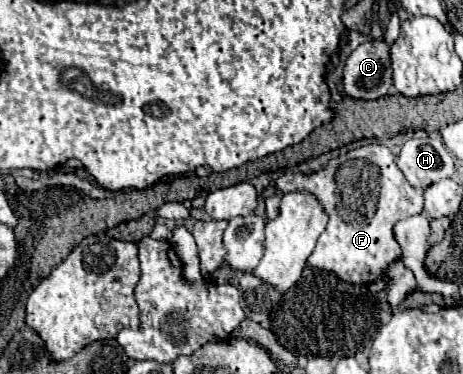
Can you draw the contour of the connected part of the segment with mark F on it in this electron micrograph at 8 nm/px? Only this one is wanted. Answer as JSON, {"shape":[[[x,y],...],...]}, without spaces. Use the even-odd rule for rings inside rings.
{"shape":[[[363,145],[347,151],[309,175],[281,173],[275,179],[275,187],[281,193],[307,191],[319,199],[329,215],[329,223],[307,263],[323,271],[333,271],[341,281],[351,285],[369,285],[383,279],[387,267],[402,254],[393,235],[395,223],[423,211],[423,193],[405,181],[395,165],[395,155],[383,145]],[[383,167],[391,167],[393,173],[383,173]]]}

